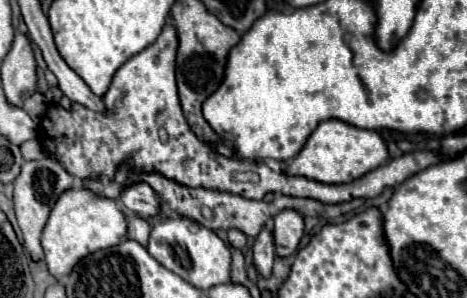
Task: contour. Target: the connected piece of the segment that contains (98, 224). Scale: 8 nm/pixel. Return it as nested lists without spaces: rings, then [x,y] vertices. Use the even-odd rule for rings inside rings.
[[[75,187],[67,189],[67,193],[61,193],[59,201],[55,201],[51,217],[43,229],[41,245],[51,275],[63,279],[83,257],[95,253],[97,249],[117,245],[125,237],[127,237],[127,215],[121,209],[121,205],[115,199],[97,197],[87,187]]]

